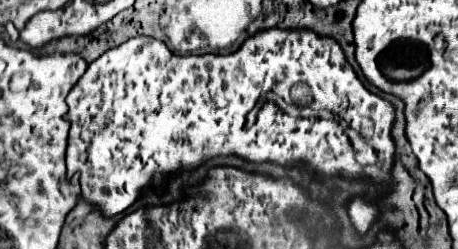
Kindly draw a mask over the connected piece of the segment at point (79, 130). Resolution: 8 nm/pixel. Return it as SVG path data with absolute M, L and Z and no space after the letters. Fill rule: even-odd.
M310 28L258 30L232 54L202 56L178 56L172 54L162 40L136 36L106 50L100 58L90 62L84 76L66 96L66 104L66 120L70 122L66 178L70 180L76 172L80 174L80 198L96 208L104 218L112 218L128 210L144 194L144 190L152 190L156 196L162 196L172 176L194 172L214 156L238 156L254 164L274 162L282 168L304 170L320 182L332 176L358 180L360 174L360 178L366 178L368 174L356 162L356 152L346 134L346 128L360 130L364 116L374 120L374 134L364 142L372 146L380 158L374 166L376 170L372 170L368 178L372 180L372 186L382 188L380 196L386 196L392 190L392 166L396 160L396 142L392 138L396 114L394 104L364 88L348 64L344 50L332 36L320 36ZM296 82L306 82L312 88L310 104L298 106L292 102L290 86ZM262 94L268 94L268 100L260 106L254 126L246 130L246 114L256 106Z

